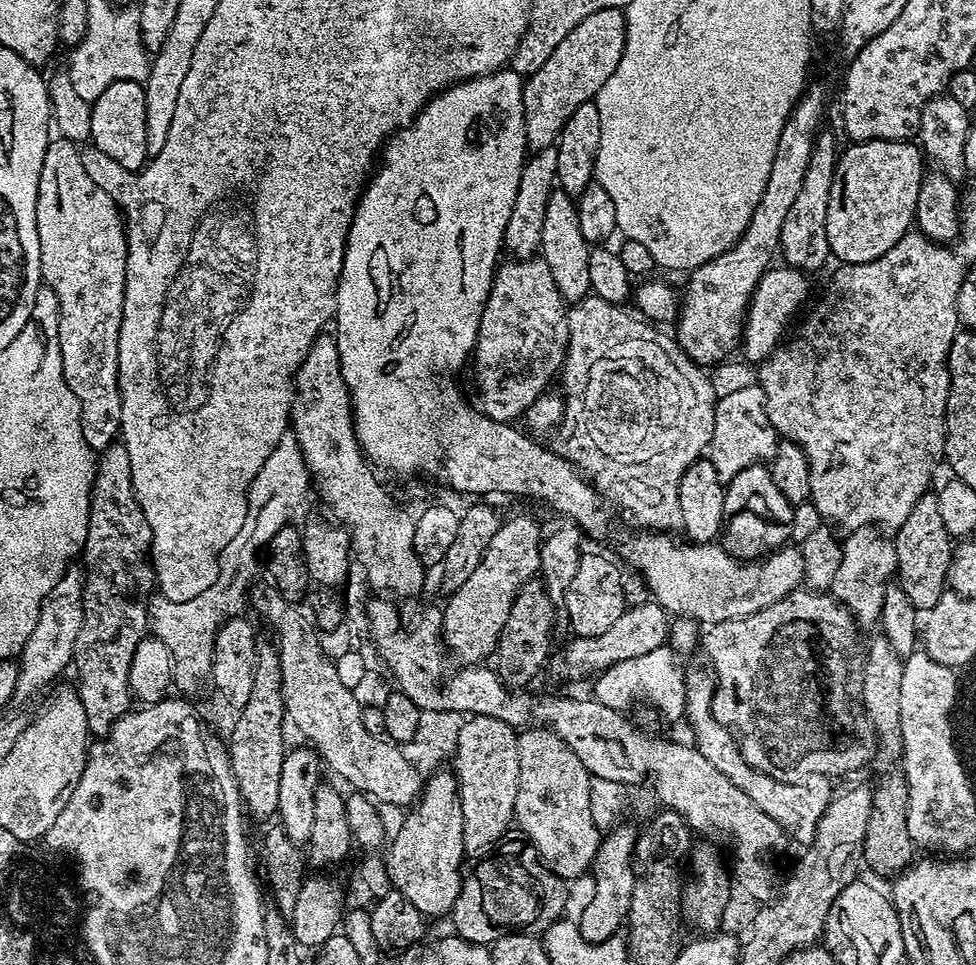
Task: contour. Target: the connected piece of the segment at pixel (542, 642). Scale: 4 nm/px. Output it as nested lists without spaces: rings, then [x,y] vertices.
[[[531,579],[520,588],[518,598],[510,608],[509,617],[499,632],[499,642],[493,657],[494,671],[509,691],[521,691],[543,668],[550,652],[550,634],[554,622],[555,601],[545,590],[543,583]]]

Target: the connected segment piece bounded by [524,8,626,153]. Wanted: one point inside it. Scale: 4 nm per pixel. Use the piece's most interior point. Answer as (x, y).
(571, 77)

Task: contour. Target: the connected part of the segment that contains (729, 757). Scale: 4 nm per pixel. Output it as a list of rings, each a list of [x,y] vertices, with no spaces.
[[[707,669],[705,671],[694,670],[685,675],[683,717],[690,726],[693,747],[697,748],[708,762],[713,763],[726,778],[730,778],[734,786],[737,786],[738,790],[742,790],[764,814],[778,822],[785,835],[791,839],[793,837],[800,843],[800,846],[809,845],[814,839],[819,820],[834,797],[831,777],[816,774],[812,780],[792,784],[770,778],[769,775],[762,774],[756,768],[751,767],[746,762],[741,745],[732,730],[727,725],[717,722],[713,716],[714,688],[713,675]]]

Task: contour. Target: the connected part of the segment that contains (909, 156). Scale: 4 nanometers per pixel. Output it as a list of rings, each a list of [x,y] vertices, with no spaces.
[[[868,140],[860,143],[849,143],[849,148],[839,153],[838,159],[832,169],[832,185],[828,191],[828,205],[826,206],[826,238],[828,251],[833,257],[837,256],[840,264],[865,264],[874,262],[874,258],[882,258],[886,250],[890,250],[913,227],[918,206],[918,186],[926,175],[925,157],[915,143],[906,140]]]

